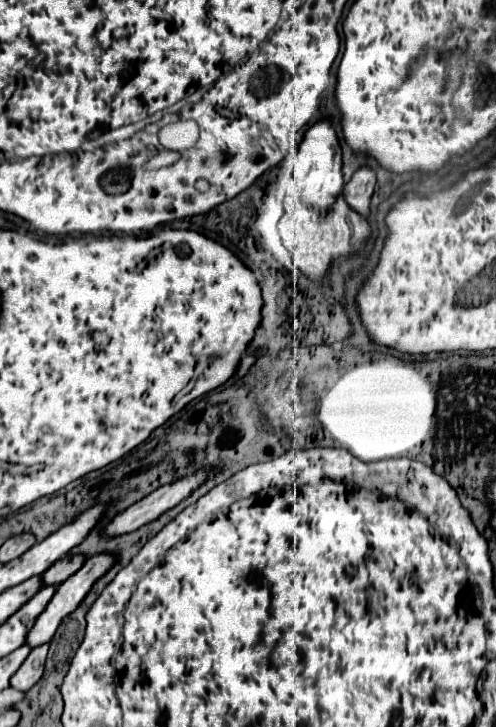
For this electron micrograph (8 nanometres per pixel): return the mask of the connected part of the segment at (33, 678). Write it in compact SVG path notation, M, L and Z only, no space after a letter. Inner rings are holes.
M42 645L42 647L32 649L30 655L26 657L26 661L20 665L20 669L12 675L10 687L18 689L18 691L24 691L24 693L28 689L32 689L40 681L40 677L42 677L46 653L48 653L48 645Z

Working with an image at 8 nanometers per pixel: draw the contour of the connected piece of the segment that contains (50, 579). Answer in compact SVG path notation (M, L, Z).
M74 555L74 557L62 557L58 559L44 575L42 575L42 585L60 585L64 583L70 575L74 575L82 567L84 559Z

